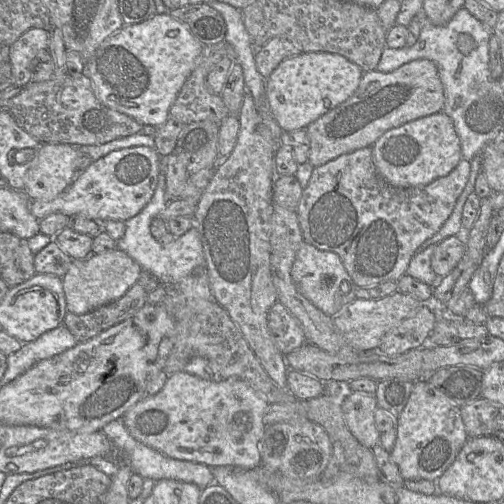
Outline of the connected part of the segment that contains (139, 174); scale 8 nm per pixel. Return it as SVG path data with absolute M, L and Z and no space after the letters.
M135 146L108 153L77 173L69 188L53 200L30 200L30 212L38 220L62 213L69 217L82 215L102 223L107 220L126 222L150 201L158 183L160 158L155 148Z

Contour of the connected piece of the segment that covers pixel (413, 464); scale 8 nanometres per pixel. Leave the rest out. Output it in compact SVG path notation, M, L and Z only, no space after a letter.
M426 378L414 382L408 401L396 419L396 427L397 437L390 457L398 466L404 480L436 481L451 465L469 438L460 407L432 387Z

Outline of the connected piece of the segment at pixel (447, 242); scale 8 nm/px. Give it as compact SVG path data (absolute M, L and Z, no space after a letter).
M461 235L449 236L436 244L431 256L433 271L441 276L450 273L466 252L465 239Z

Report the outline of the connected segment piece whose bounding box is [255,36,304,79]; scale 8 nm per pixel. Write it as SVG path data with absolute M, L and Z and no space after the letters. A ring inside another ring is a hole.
M275 36L255 51L257 70L267 79L280 62L300 53L304 52L301 52L290 40L283 36Z

